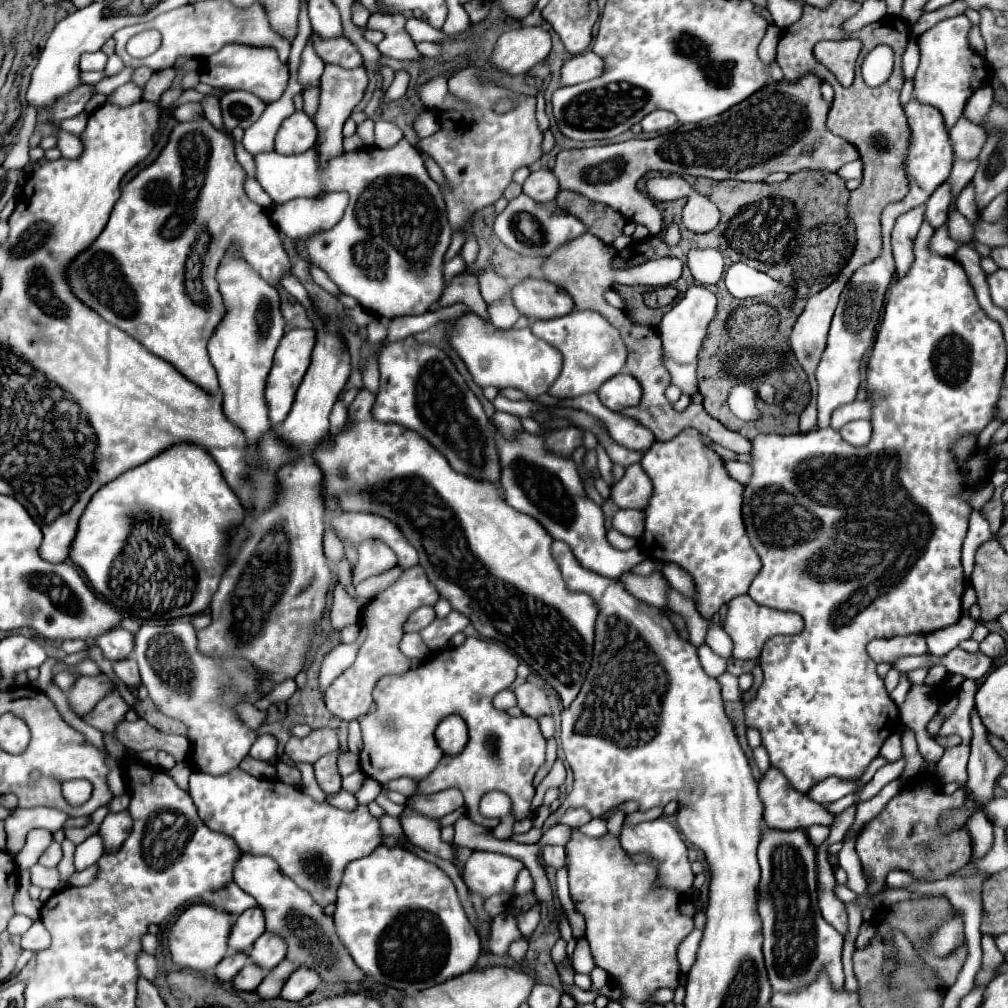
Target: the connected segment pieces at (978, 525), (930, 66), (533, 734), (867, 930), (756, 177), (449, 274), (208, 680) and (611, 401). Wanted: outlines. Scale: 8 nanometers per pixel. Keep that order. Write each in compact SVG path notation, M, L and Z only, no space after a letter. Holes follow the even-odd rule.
M975 510L975 512L971 514L969 532L967 532L967 538L965 538L965 544L963 544L963 568L965 568L965 576L967 576L967 578L969 578L971 572L973 572L977 548L979 548L985 540L989 540L989 538L993 538L993 532L989 530L987 520Z
M967 16L949 18L945 22L939 22L933 26L933 30L927 30L919 36L919 48L921 48L921 64L915 74L915 94L913 98L919 102L925 102L929 106L935 106L943 118L948 129L961 118L963 108L967 100L973 96L975 90L987 86L991 82L993 68L985 62L983 56L979 56L969 46L969 30L971 22Z
M467 638L461 646L443 648L429 658L435 660L423 662L403 676L389 676L377 682L372 693L377 708L361 720L361 770L371 778L423 778L417 782L413 796L458 788L465 796L467 816L489 830L499 824L499 818L485 818L479 812L479 800L489 790L505 792L513 802L515 816L527 818L535 796L533 776L545 764L545 738L537 720L513 718L493 706L493 696L515 682L517 656L501 642ZM453 712L461 714L469 726L469 746L457 756L443 756L433 732Z
M863 922L861 930L859 930L859 936L857 936L857 942L855 942L855 948L865 946L873 938L873 934L875 934L875 928L869 922Z
M811 72L803 74L795 82L769 82L745 102L735 104L723 112L723 116L687 124L657 138L633 138L621 144L561 150L557 154L553 174L557 176L561 188L583 194L593 202L609 204L625 218L647 227L651 235L655 236L664 230L663 212L649 196L641 194L637 188L637 182L647 172L665 172L679 176L689 174L717 180L735 178L747 182L759 182L771 172L793 174L807 168L837 172L847 162L859 160L859 150L827 130L827 114L829 102L825 102L821 96L821 78ZM757 122L765 122L767 134L775 134L767 152L759 150L757 140L761 138L761 130L757 130Z
M457 254L450 261L446 262L443 268L445 287L449 285L449 282L451 282L457 274L460 274L465 269L466 265L459 254Z
M175 622L169 626L141 624L135 632L135 648L131 656L139 664L141 682L161 712L179 718L189 726L189 762L193 762L193 768L209 774L225 774L225 770L239 766L257 738L231 710L231 704L239 702L231 684L245 692L249 696L247 702L253 704L261 698L261 694L253 690L253 686L257 686L257 674L253 674L249 662L221 662L219 658L197 654L195 634L191 622Z
M617 374L599 388L599 400L613 412L621 412L627 406L641 402L641 384L629 374Z

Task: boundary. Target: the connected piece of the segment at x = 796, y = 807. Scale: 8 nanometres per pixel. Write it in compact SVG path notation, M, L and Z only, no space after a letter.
M769 770L761 784L759 784L759 796L763 802L763 820L767 828L773 830L797 830L797 828L809 828L813 824L823 824L823 826L831 826L835 822L835 816L829 814L821 804L813 802L811 798L807 798L805 794L797 794L789 782L785 782L785 776L779 770Z

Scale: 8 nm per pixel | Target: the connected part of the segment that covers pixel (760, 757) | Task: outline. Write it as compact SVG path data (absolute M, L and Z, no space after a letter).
M759 746L759 748L755 748L753 750L753 756L755 756L755 764L759 766L759 770L761 770L761 774L765 774L767 770L769 770L769 758L767 758L767 754L765 754L765 748L763 746Z

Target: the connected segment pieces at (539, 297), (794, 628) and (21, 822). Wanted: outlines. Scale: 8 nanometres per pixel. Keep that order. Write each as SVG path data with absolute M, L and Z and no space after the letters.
M525 278L511 290L517 310L531 320L549 320L573 310L573 298L557 284L545 278Z
M747 594L737 596L727 604L727 616L725 616L725 632L731 636L735 648L733 648L733 658L739 660L757 660L761 654L763 644L777 636L777 634L799 634L803 630L803 618L793 612L779 612L767 606L759 606L753 602Z
M39 806L37 808L13 808L11 814L3 820L7 836L6 850L15 856L17 850L23 848L23 842L29 830L47 828L55 832L55 830L61 830L65 820L69 820L69 816L55 808L45 808L45 806L43 808Z

